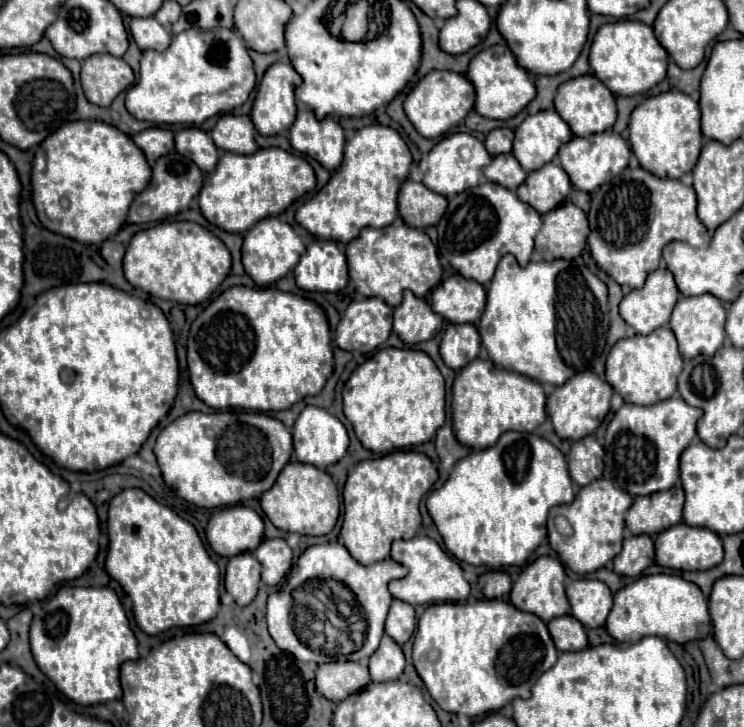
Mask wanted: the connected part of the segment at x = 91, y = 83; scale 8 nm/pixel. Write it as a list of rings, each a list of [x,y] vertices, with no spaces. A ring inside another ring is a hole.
[[[94,54],[82,62],[80,82],[88,102],[96,106],[110,106],[120,92],[132,86],[134,72],[122,58]]]

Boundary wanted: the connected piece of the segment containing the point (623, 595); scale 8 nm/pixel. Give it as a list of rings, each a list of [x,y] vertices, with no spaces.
[[[654,574],[640,576],[614,594],[614,606],[608,614],[606,630],[622,644],[634,644],[644,636],[660,636],[684,646],[706,638],[712,630],[712,620],[708,614],[708,602],[694,582],[676,574]]]

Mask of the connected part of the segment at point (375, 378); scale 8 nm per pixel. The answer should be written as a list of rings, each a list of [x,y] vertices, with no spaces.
[[[382,348],[360,364],[348,382],[344,384],[344,414],[352,422],[354,432],[364,448],[376,454],[388,454],[400,448],[418,446],[436,436],[436,430],[444,424],[444,376],[436,368],[434,360],[422,350]]]

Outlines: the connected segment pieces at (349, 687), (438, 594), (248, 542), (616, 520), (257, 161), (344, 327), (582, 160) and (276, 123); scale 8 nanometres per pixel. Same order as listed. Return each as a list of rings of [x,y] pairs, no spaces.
[[[328,662],[316,670],[316,688],[332,702],[360,692],[370,682],[370,672],[360,662]]]
[[[416,536],[412,540],[398,540],[392,544],[392,558],[396,562],[408,562],[408,574],[400,580],[392,580],[388,590],[394,598],[416,604],[436,604],[436,602],[462,602],[470,594],[470,584],[464,578],[460,564],[440,548],[440,544],[428,536]]]
[[[228,506],[210,518],[206,538],[220,556],[254,552],[264,538],[264,522],[248,506]]]
[[[598,478],[588,486],[582,486],[572,504],[562,504],[550,510],[552,518],[554,514],[562,514],[568,518],[568,522],[574,528],[572,536],[562,536],[556,532],[552,518],[548,520],[550,546],[558,554],[560,562],[576,574],[590,574],[606,566],[606,562],[610,562],[618,554],[618,550],[622,550],[624,514],[628,512],[630,506],[632,506],[632,498],[630,494],[626,494],[626,490],[618,490],[610,480]]]
[[[260,148],[248,156],[222,152],[216,170],[210,174],[210,184],[204,184],[200,190],[198,202],[204,218],[210,224],[226,232],[242,234],[258,220],[278,216],[314,186],[316,174],[312,166],[302,156],[282,148]]]
[[[382,298],[352,300],[336,328],[336,344],[350,352],[374,352],[392,332],[392,312]]]
[[[606,130],[602,134],[592,134],[586,138],[574,136],[570,142],[566,142],[566,146],[562,146],[562,150],[558,150],[560,164],[568,172],[572,186],[584,192],[594,192],[604,182],[610,182],[610,178],[616,178],[628,166],[630,154],[632,152],[628,142],[620,134],[614,134],[612,130]]]
[[[276,62],[266,70],[250,114],[260,134],[274,136],[290,128],[296,118],[294,90],[300,82],[300,74],[290,64]]]

